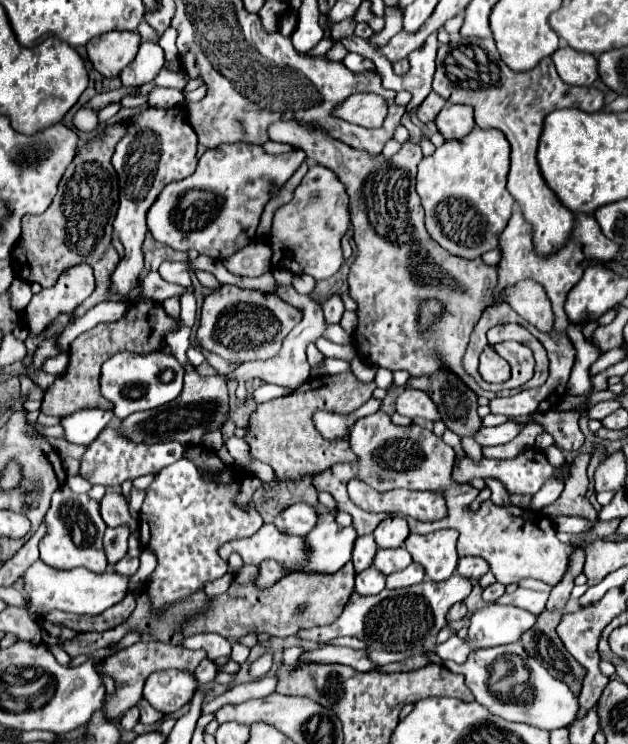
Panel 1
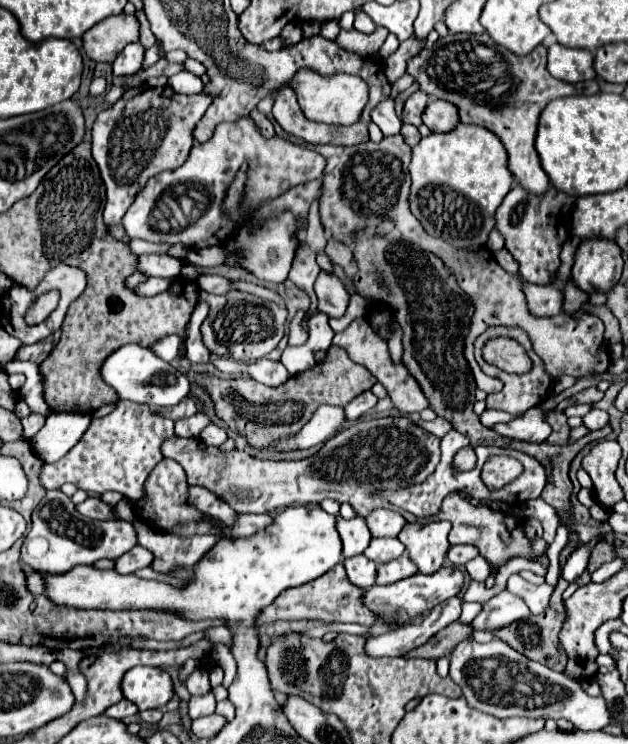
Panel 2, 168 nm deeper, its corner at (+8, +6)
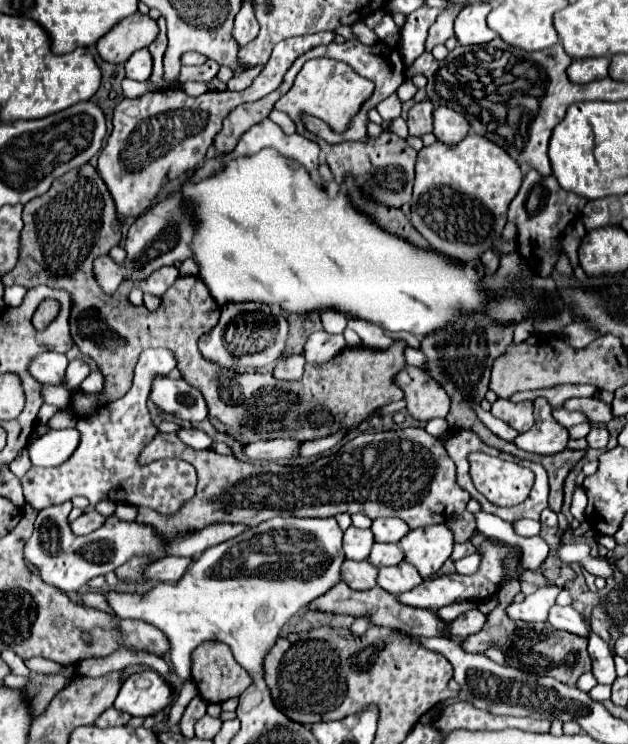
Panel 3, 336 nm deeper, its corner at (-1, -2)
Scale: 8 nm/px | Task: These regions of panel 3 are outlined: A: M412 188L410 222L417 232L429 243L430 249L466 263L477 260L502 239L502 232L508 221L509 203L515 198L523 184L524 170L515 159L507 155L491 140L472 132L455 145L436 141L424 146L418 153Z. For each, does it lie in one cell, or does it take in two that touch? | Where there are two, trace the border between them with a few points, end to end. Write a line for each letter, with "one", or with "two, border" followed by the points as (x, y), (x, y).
A: one

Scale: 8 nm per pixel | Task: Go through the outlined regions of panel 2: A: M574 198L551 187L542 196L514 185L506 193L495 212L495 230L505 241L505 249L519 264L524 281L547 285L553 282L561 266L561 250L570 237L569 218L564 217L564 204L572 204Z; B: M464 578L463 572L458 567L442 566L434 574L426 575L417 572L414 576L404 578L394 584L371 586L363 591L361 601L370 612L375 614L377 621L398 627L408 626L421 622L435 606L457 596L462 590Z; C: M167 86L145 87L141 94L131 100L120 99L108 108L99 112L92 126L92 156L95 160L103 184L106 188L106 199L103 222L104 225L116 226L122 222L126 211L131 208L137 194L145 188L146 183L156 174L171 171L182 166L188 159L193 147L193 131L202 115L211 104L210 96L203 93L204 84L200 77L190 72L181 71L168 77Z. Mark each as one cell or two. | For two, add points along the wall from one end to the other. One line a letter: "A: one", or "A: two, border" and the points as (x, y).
A: one
B: one
C: two, border (167, 85), (175, 91), (184, 94), (202, 93)

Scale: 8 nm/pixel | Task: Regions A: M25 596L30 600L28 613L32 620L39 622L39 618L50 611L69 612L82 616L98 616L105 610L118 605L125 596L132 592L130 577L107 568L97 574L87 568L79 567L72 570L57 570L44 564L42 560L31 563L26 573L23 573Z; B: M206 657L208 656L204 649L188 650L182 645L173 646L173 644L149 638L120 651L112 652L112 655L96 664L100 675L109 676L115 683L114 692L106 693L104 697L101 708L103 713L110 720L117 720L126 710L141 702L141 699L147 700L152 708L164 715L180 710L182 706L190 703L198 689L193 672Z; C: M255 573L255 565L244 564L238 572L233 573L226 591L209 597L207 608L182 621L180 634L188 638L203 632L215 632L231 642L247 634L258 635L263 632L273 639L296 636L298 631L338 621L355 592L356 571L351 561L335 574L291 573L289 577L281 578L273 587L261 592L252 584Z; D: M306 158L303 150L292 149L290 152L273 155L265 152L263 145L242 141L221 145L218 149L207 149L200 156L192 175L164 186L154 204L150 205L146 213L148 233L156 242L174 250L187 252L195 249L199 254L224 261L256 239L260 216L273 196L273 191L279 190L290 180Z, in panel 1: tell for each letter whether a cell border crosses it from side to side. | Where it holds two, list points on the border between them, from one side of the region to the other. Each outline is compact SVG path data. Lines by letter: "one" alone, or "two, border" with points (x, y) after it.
A: one
B: two, border (192, 673), (184, 669), (175, 668), (154, 671), (144, 681), (142, 689), (143, 698)
C: one
D: one

